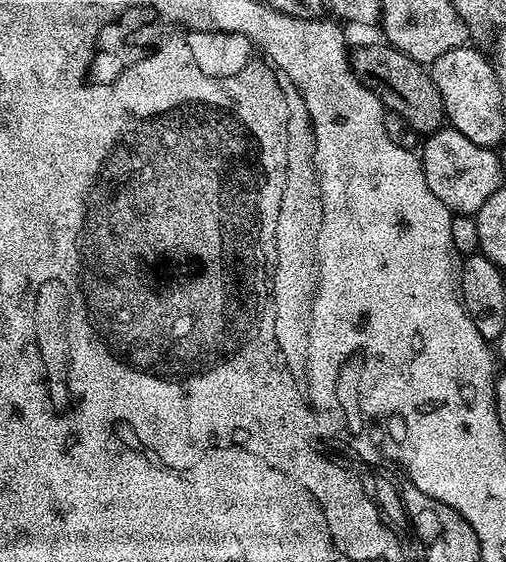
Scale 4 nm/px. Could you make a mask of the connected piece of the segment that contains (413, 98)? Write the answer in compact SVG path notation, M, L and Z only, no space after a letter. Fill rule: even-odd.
M386 42L378 43L371 44L368 48L359 48L356 52L354 49L350 53L351 69L355 71L356 78L362 80L364 86L382 102L386 111L401 114L401 118L405 118L405 122L411 127L412 133L419 134L419 132L423 132L422 134L430 134L438 132L440 128L444 127L445 117L443 115L441 94L437 94L437 86L433 86L430 71L413 58L401 54L401 50L392 48L390 44Z

